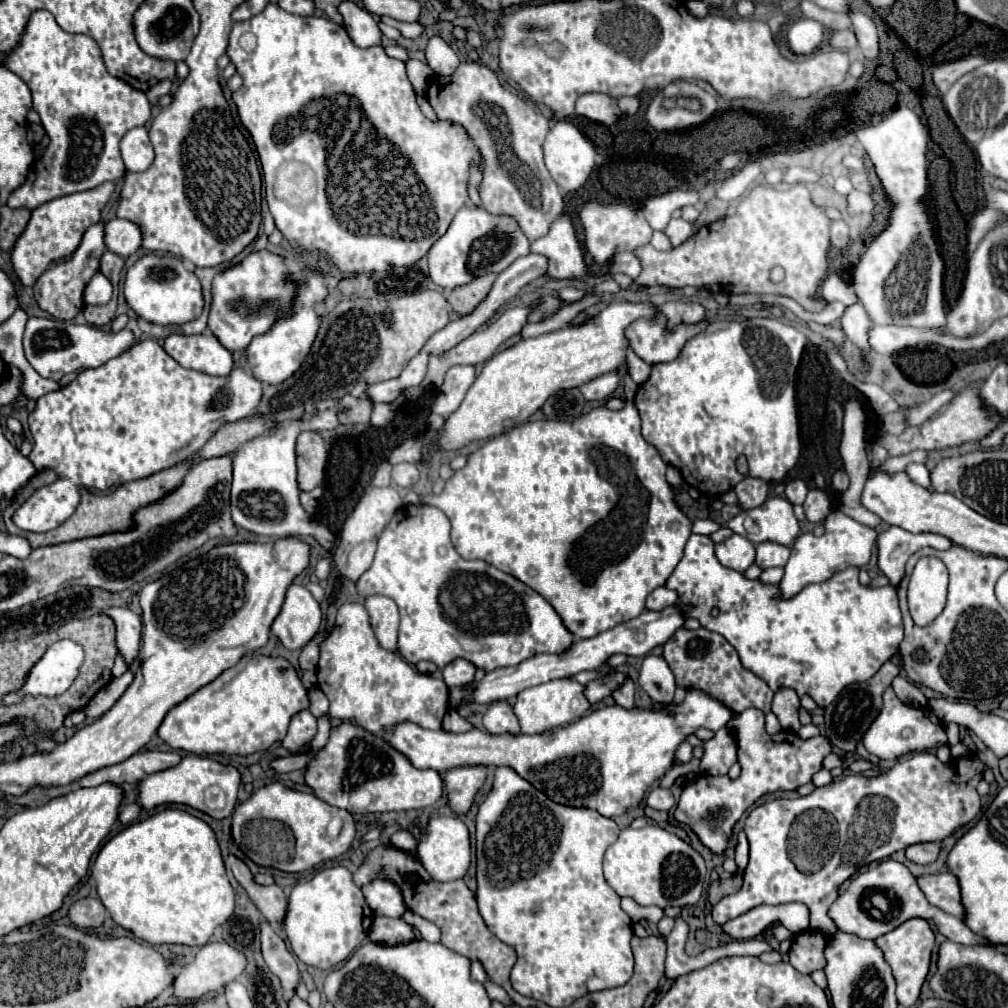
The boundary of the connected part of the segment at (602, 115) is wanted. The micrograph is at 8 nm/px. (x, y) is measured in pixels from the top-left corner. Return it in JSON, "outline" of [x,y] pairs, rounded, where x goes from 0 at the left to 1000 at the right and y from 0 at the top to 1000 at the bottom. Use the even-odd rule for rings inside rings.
{"outline":[[[578,93],[574,95],[570,103],[570,111],[574,115],[580,115],[588,121],[596,121],[600,125],[606,125],[614,117],[612,99],[604,97],[602,93]]]}

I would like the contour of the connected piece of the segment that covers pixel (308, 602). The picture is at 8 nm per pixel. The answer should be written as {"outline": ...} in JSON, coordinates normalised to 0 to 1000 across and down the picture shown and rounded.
{"outline":[[[289,579],[269,627],[285,645],[299,645],[316,627],[318,617],[320,609],[311,589],[301,581]]]}

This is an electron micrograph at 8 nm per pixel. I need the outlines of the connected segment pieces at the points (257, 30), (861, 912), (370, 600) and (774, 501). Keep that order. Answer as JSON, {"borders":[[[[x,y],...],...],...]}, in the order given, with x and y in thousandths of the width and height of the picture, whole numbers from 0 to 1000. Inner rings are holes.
{"borders":[[[[265,4],[265,8],[243,20],[243,22],[233,22],[225,46],[225,56],[233,63],[235,71],[241,77],[241,85],[231,91],[231,101],[235,105],[235,113],[239,123],[247,129],[251,135],[253,147],[257,151],[259,167],[261,167],[261,177],[263,177],[263,196],[267,202],[267,210],[271,212],[273,224],[279,228],[279,232],[289,240],[291,246],[297,246],[299,250],[320,250],[328,256],[330,264],[338,272],[366,272],[366,270],[380,270],[388,268],[390,264],[410,264],[414,258],[418,258],[426,246],[443,230],[449,214],[453,208],[457,208],[461,202],[465,202],[465,171],[467,165],[473,165],[479,169],[479,159],[477,151],[471,145],[469,137],[463,133],[463,129],[457,123],[445,121],[445,119],[426,119],[420,115],[412,101],[412,89],[404,77],[402,71],[402,62],[388,58],[382,54],[380,46],[368,46],[368,48],[356,48],[346,34],[342,32],[340,26],[328,22],[326,18],[318,16],[295,16],[287,14],[275,4]],[[281,161],[301,161],[305,163],[311,173],[313,173],[313,194],[307,198],[303,204],[289,204],[271,192],[271,181],[273,181],[273,171]]],[[[876,853],[874,857],[852,867],[842,877],[842,881],[828,893],[828,897],[822,901],[822,909],[828,913],[830,923],[844,925],[848,929],[856,929],[856,931],[864,931],[864,933],[884,925],[886,921],[890,921],[892,917],[896,917],[902,911],[920,911],[920,913],[926,913],[930,917],[932,925],[943,935],[957,937],[957,938],[981,937],[979,931],[967,927],[955,913],[924,899],[920,895],[916,883],[910,877],[910,871],[902,865],[902,861],[898,857],[886,855],[886,853]]],[[[378,589],[364,591],[362,603],[368,611],[368,621],[372,625],[372,631],[376,639],[382,645],[392,647],[394,645],[396,625],[396,605],[394,599],[388,593],[382,593]]],[[[765,492],[759,496],[757,502],[749,504],[749,506],[735,506],[729,514],[717,518],[717,520],[711,520],[711,518],[705,518],[705,516],[689,516],[688,518],[688,528],[689,530],[699,530],[699,532],[705,532],[709,526],[713,524],[723,524],[727,526],[729,530],[735,530],[739,532],[741,536],[745,536],[747,540],[753,540],[753,538],[771,538],[771,540],[779,540],[779,542],[785,542],[787,536],[791,534],[793,530],[793,518],[787,510],[787,500],[781,496],[781,494],[775,494],[775,492]]]]}

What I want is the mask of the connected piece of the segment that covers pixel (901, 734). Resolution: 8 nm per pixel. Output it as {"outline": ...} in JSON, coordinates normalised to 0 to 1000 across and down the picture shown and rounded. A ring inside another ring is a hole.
{"outline":[[[884,683],[876,688],[876,706],[870,710],[868,718],[864,718],[860,730],[856,730],[856,740],[860,746],[872,750],[874,754],[890,754],[902,746],[918,746],[932,738],[939,738],[939,728],[934,714],[922,704],[896,698]]]}

